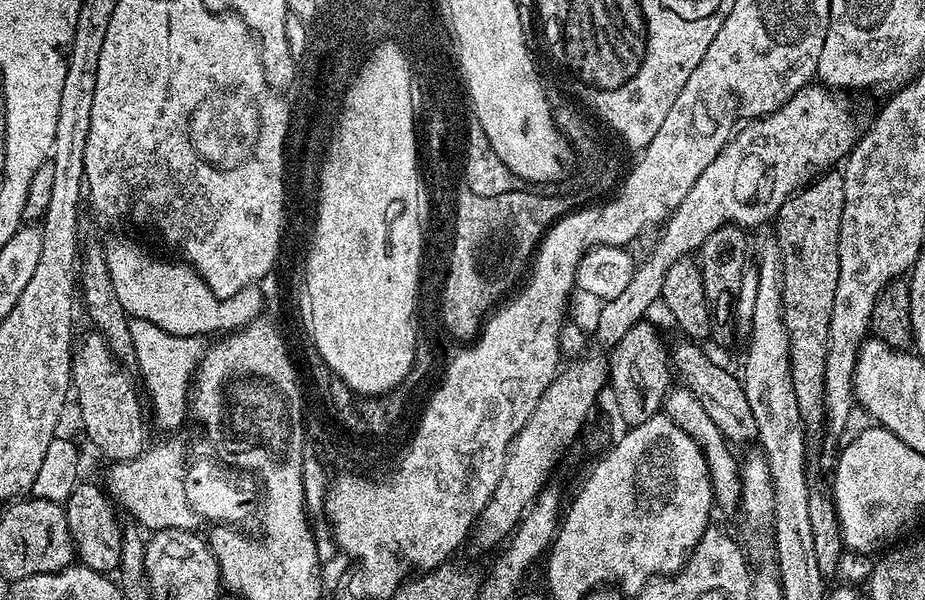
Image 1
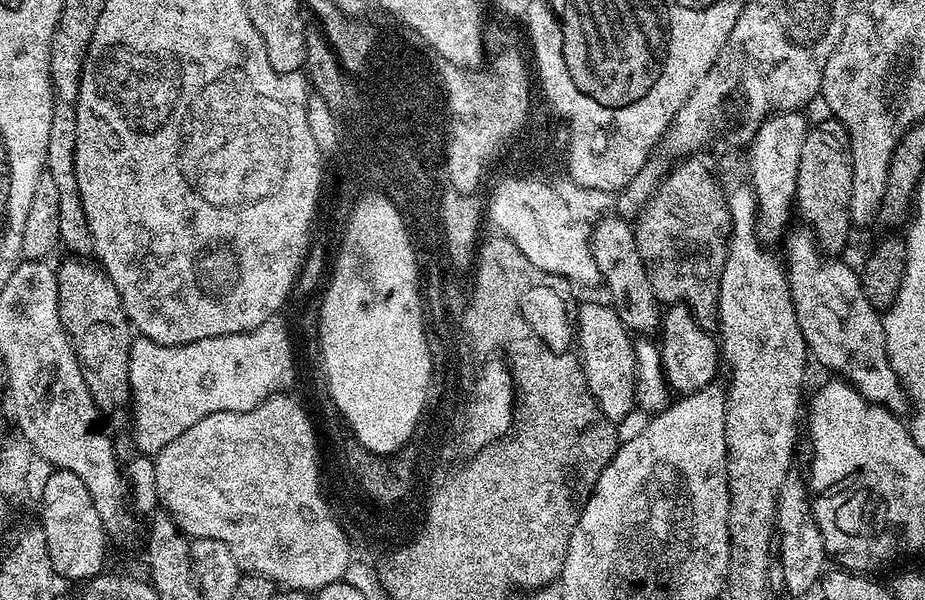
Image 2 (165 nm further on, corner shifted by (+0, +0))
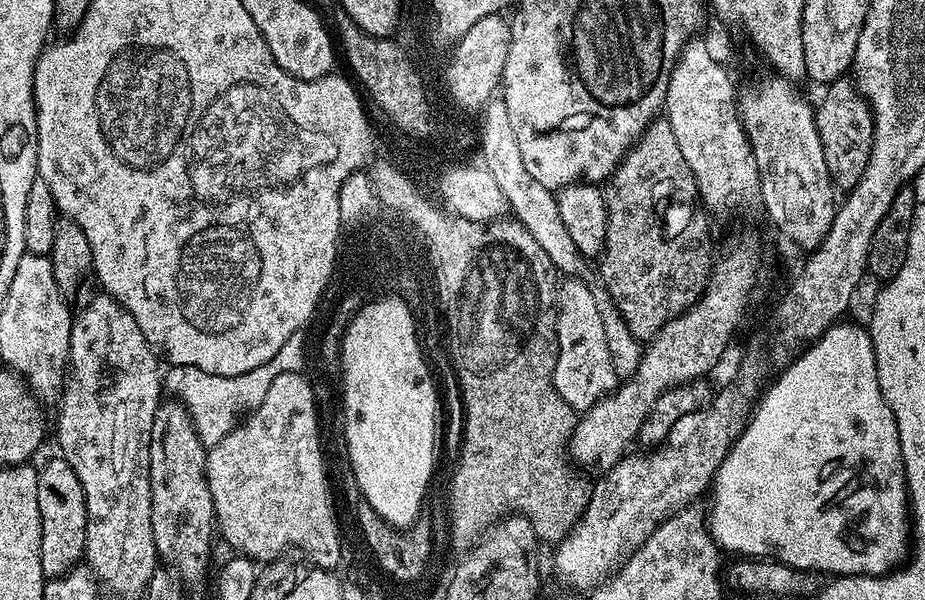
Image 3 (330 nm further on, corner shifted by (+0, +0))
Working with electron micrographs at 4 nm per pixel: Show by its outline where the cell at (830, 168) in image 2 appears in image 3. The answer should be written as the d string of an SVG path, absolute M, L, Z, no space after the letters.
M848 78L833 80L825 92L828 93L821 98L820 105L817 103L814 108L816 129L832 183L847 194L858 186L862 174L866 174L866 162L870 162L870 150L874 146L872 107Z

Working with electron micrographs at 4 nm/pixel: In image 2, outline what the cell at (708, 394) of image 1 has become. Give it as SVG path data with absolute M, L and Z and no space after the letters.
M613 214L602 217L597 224L593 223L591 229L592 253L594 260L598 262L603 287L608 287L608 292L612 295L610 306L618 314L618 318L629 333L655 333L662 324L662 308L650 286L650 278L646 274L642 254L638 254L635 227L622 216Z

